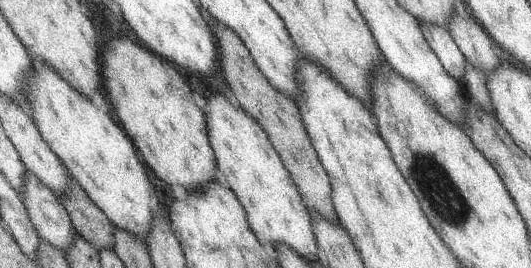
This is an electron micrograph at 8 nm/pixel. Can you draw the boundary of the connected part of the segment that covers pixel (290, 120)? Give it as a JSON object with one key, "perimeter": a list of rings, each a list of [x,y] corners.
{"perimeter":[[[218,25],[214,36],[217,40],[219,60],[222,62],[223,78],[240,102],[240,107],[250,115],[268,135],[291,179],[300,191],[300,196],[310,214],[318,213],[322,218],[338,223],[337,214],[331,199],[331,182],[324,170],[319,156],[312,146],[310,137],[304,128],[297,104],[294,99],[278,92],[264,74],[258,70],[249,50],[240,37],[231,29]]]}

